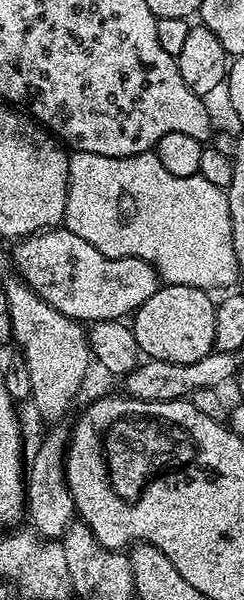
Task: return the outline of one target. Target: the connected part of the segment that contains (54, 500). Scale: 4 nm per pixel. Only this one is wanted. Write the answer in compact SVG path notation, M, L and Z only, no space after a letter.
M57 422L41 440L41 445L33 452L33 461L28 461L25 472L25 510L28 523L37 536L46 541L60 541L65 531L75 520L75 509L69 483L65 477L65 453L71 435L64 423Z

